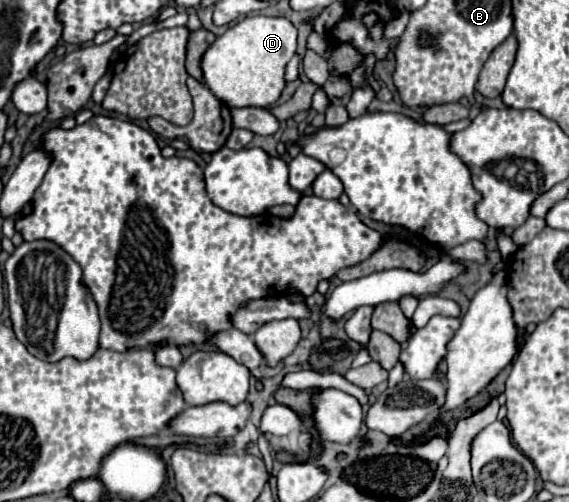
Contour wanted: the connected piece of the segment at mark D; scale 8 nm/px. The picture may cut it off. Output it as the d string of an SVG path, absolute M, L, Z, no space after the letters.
M245 17L229 27L215 43L205 51L201 69L205 77L205 85L211 89L215 97L225 101L229 107L271 107L281 97L285 89L285 67L287 61L295 55L297 49L297 29L287 17Z

